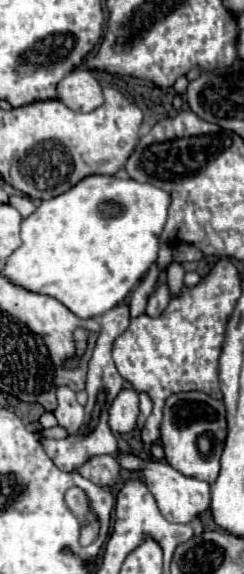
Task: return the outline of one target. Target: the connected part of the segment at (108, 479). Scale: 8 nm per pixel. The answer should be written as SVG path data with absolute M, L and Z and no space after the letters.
M112 455L94 457L94 461L88 461L78 473L96 485L114 485L118 479L118 461Z

